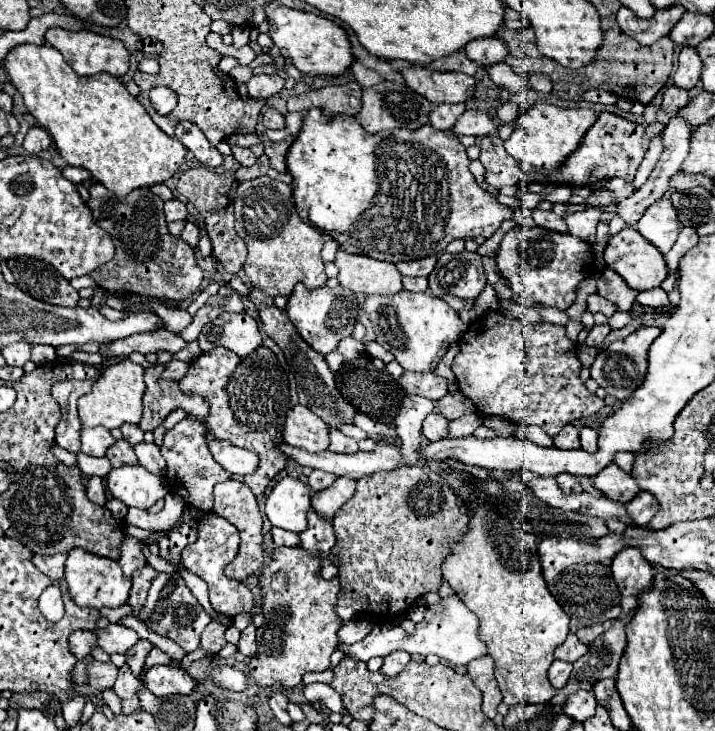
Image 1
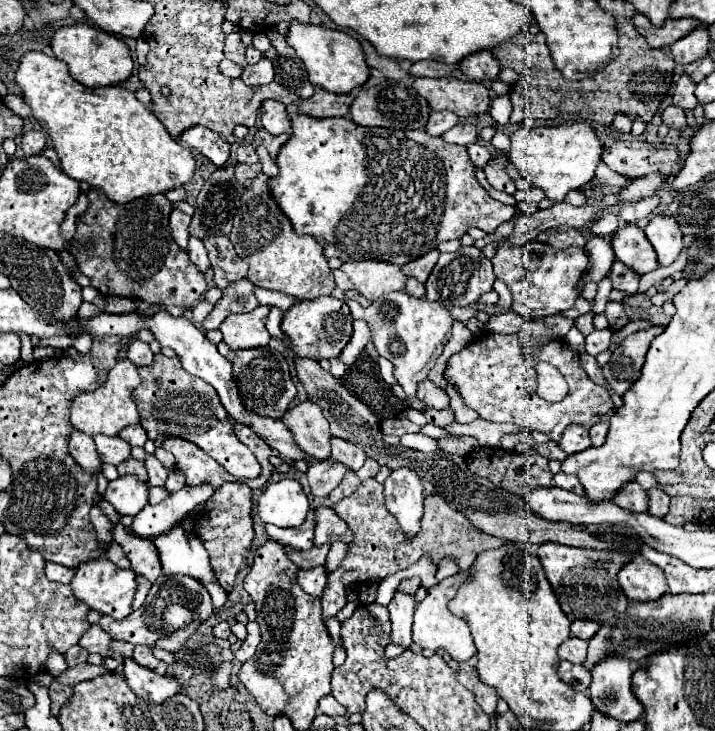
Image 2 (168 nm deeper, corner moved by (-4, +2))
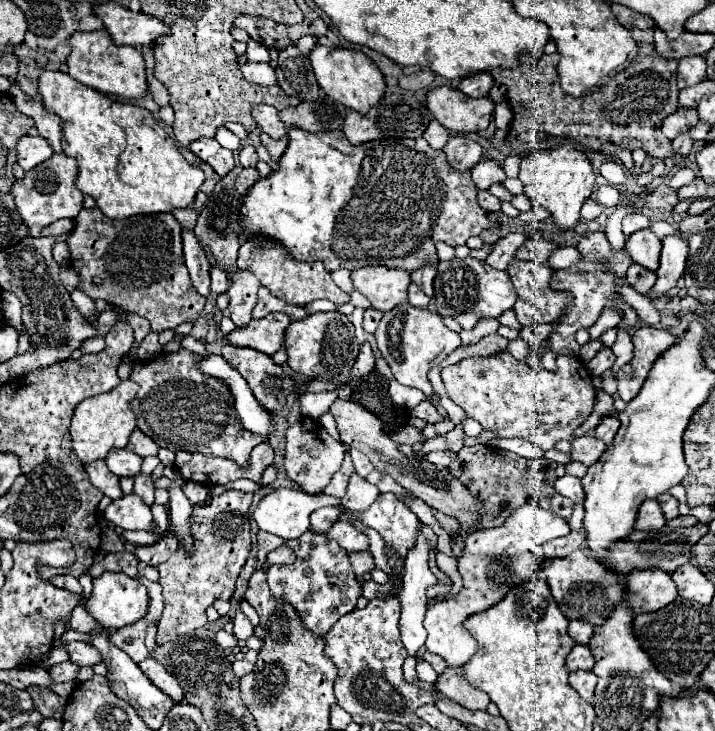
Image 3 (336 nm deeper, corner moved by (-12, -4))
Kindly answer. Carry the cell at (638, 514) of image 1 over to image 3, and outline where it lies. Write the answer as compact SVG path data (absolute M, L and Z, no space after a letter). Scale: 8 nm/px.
M670 492L662 494L662 496L658 498L658 504L660 504L660 508L662 508L662 512L664 512L664 516L666 516L668 520L680 516L680 512L678 512L678 500L676 500Z

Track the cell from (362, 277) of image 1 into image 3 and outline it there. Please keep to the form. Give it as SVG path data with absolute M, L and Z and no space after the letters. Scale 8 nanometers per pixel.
M368 266L352 272L352 282L362 292L374 310L388 312L400 302L406 302L410 272L388 266Z

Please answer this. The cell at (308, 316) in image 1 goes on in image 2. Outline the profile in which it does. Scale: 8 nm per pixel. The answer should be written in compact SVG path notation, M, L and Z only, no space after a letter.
M320 296L316 300L298 300L290 306L290 310L284 314L282 330L290 338L292 348L298 356L306 356L312 360L322 358L334 358L342 352L342 348L348 344L352 336L352 314L344 300L338 300L334 296Z

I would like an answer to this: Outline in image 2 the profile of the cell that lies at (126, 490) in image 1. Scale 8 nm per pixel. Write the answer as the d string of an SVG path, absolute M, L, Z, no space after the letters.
M126 474L108 484L104 500L108 500L118 514L136 516L148 504L148 482L140 482L136 476Z

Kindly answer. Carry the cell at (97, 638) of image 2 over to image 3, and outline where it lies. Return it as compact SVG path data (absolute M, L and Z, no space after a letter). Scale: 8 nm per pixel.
M70 642L68 656L70 656L70 662L74 662L78 666L94 666L94 664L102 662L100 652L92 644L86 644L86 642Z

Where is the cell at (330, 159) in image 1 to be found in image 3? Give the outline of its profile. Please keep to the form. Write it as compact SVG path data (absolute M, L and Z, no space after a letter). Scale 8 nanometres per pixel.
M288 128L288 148L278 160L278 170L270 172L266 178L260 178L252 190L244 196L244 202L240 204L240 236L262 236L262 238L272 238L272 242L282 244L282 248L288 252L288 256L300 260L300 262L324 262L328 272L334 272L338 268L346 268L354 272L356 268L362 266L394 266L394 268L404 268L408 272L414 272L422 268L424 264L436 264L436 248L434 244L438 240L450 244L450 246L460 246L466 244L470 236L480 236L482 230L492 228L492 222L488 220L488 212L484 212L478 202L476 202L476 186L470 178L470 172L456 172L448 166L448 160L442 150L430 148L430 144L424 138L418 140L380 140L380 142L366 142L360 146L352 146L342 130L332 130L332 132L320 132L320 134L310 134L300 128Z

